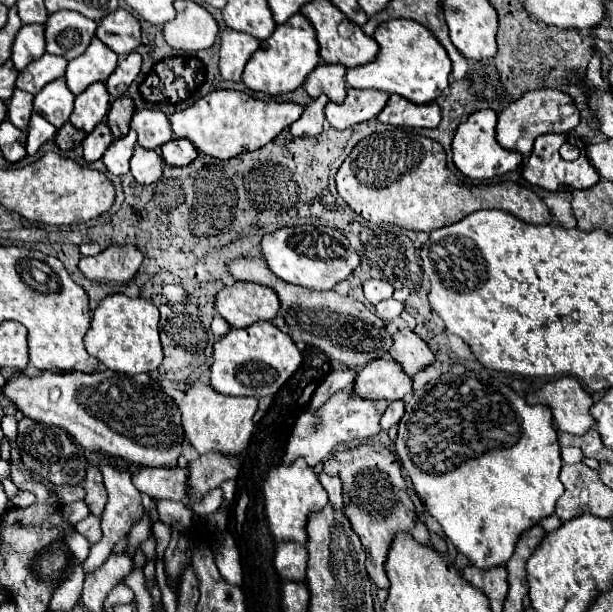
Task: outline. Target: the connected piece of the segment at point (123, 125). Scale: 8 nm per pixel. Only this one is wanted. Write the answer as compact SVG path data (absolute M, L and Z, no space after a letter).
M121 96L111 104L107 114L107 124L115 138L121 138L129 132L129 122L133 118L133 112L135 112L135 104L129 96Z

